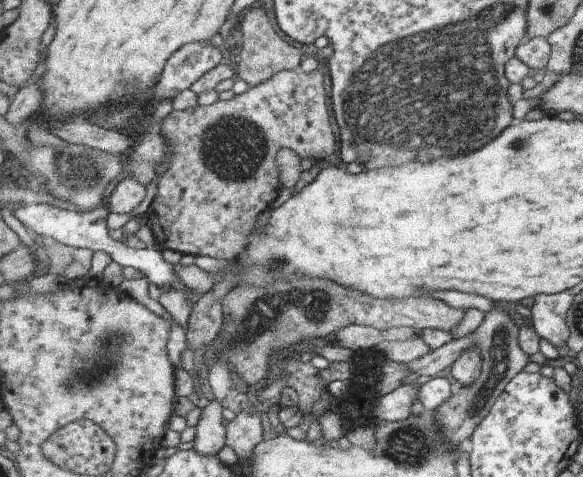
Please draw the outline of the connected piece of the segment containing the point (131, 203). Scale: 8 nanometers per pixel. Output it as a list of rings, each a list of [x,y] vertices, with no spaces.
[[[132,176],[117,186],[113,198],[110,198],[109,206],[113,212],[133,212],[135,208],[139,208],[147,200],[147,196],[149,196],[147,185],[137,177]]]

